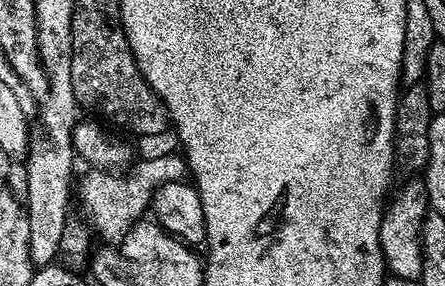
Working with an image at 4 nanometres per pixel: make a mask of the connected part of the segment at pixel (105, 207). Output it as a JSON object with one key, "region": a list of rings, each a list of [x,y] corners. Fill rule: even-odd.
{"region":[[[171,153],[160,159],[141,159],[141,175],[119,175],[117,171],[98,167],[87,169],[87,173],[77,183],[81,201],[91,209],[94,225],[100,235],[109,243],[119,243],[125,237],[131,226],[136,225],[148,212],[157,186],[169,181],[180,181],[188,172],[188,166],[182,154]]]}

